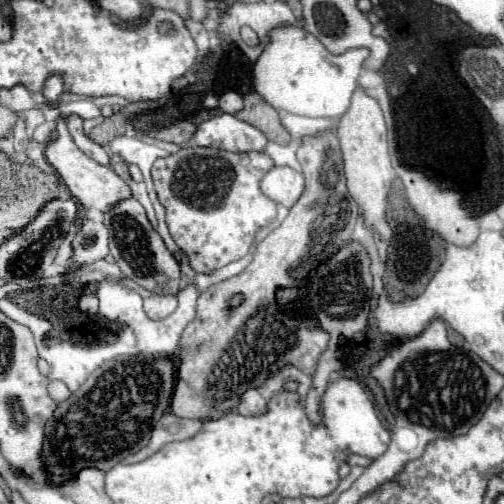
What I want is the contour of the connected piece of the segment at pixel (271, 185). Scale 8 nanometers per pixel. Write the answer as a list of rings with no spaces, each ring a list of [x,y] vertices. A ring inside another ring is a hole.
[[[276,166],[262,178],[260,188],[276,204],[290,208],[304,190],[304,176],[292,168]]]

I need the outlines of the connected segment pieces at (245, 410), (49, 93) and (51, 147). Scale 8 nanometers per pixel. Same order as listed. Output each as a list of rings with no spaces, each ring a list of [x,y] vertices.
[[[252,388],[242,396],[242,402],[238,406],[238,412],[242,416],[260,416],[266,412],[266,400]]]
[[[60,76],[48,78],[46,84],[44,84],[44,90],[42,90],[42,94],[48,98],[48,104],[56,104],[56,100],[62,92],[64,92],[64,88],[62,88],[62,78]]]
[[[60,120],[58,122],[58,136],[56,140],[52,140],[46,148],[46,158],[48,162],[56,168],[56,172],[60,174],[60,178],[64,180],[64,184],[68,186],[70,194],[74,194],[74,198],[78,198],[78,202],[84,206],[84,208],[98,208],[102,212],[108,212],[112,210],[116,204],[120,204],[120,200],[126,200],[132,196],[130,192],[130,186],[112,170],[112,168],[106,168],[106,166],[100,166],[98,162],[90,160],[72,140],[66,124]]]

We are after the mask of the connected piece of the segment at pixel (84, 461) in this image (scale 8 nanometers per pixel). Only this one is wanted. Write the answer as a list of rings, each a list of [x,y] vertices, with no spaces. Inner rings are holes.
[[[120,356],[102,364],[66,402],[58,404],[46,424],[44,462],[54,484],[66,482],[78,470],[96,466],[110,470],[128,454],[138,452],[150,440],[156,420],[170,406],[174,390],[174,364],[170,358]]]

